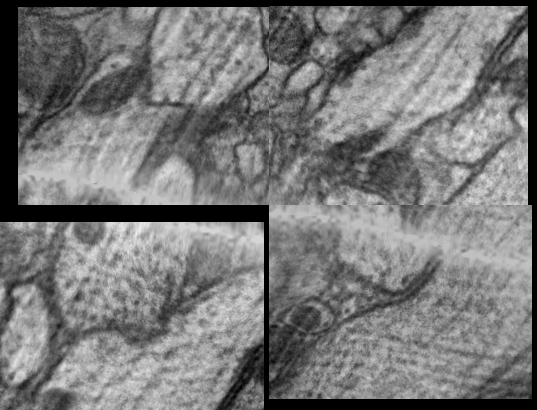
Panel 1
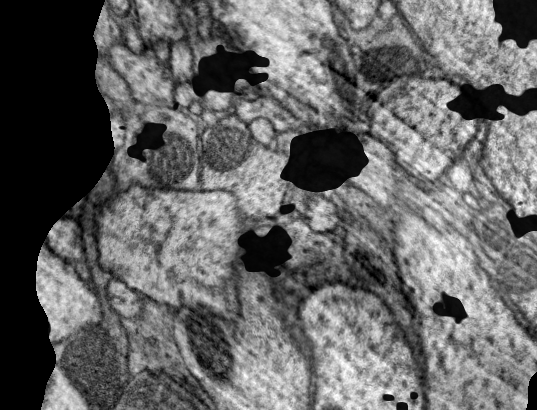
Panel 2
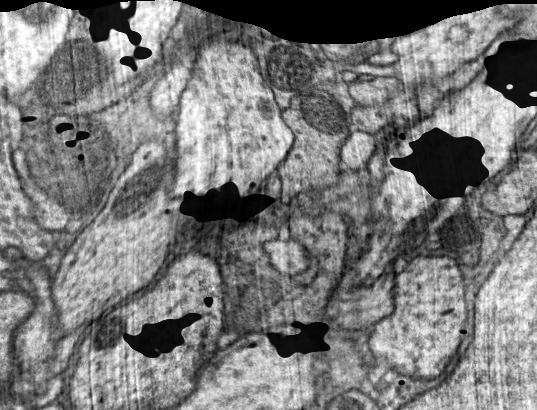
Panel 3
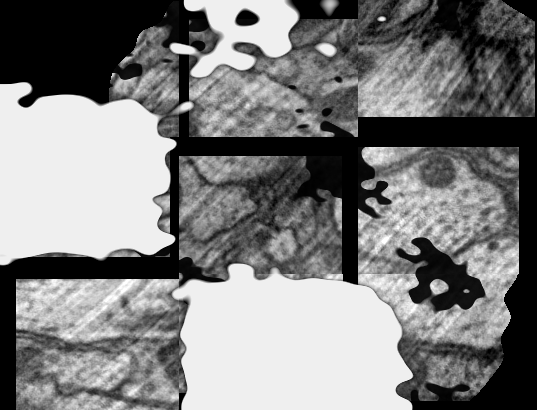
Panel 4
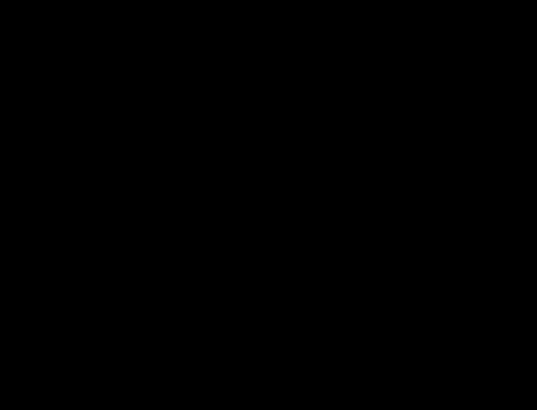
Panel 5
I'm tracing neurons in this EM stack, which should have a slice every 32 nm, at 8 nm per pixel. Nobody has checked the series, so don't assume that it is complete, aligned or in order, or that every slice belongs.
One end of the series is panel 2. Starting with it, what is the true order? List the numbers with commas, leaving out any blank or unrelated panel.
2, 4, 1, 3

